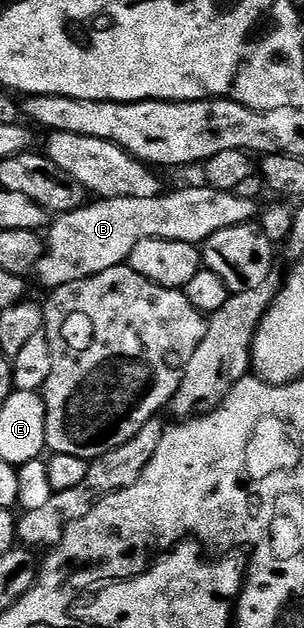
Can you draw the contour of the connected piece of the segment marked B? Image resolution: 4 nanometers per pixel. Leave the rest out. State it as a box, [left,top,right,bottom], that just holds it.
[34,186,258,290]

